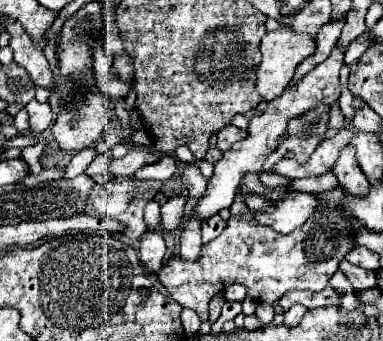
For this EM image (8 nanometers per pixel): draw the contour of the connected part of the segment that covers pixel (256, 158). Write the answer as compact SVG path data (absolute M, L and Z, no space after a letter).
M334 48L332 54L320 64L316 66L310 74L306 74L304 78L298 80L298 84L292 90L286 90L280 98L268 102L268 108L262 116L250 118L250 126L248 126L248 136L240 142L236 142L228 152L222 154L222 158L216 162L214 166L214 176L208 180L206 192L200 196L200 202L196 202L196 210L192 214L194 220L206 220L214 214L218 214L222 208L232 206L234 198L236 198L236 190L244 178L244 174L262 174L264 168L262 164L266 162L268 154L272 154L278 146L278 138L282 136L282 132L286 130L286 124L290 118L304 114L306 110L314 108L318 102L324 102L328 106L332 106L338 96L340 96L340 84L338 84L338 74L342 68L342 60L344 60L344 50Z

